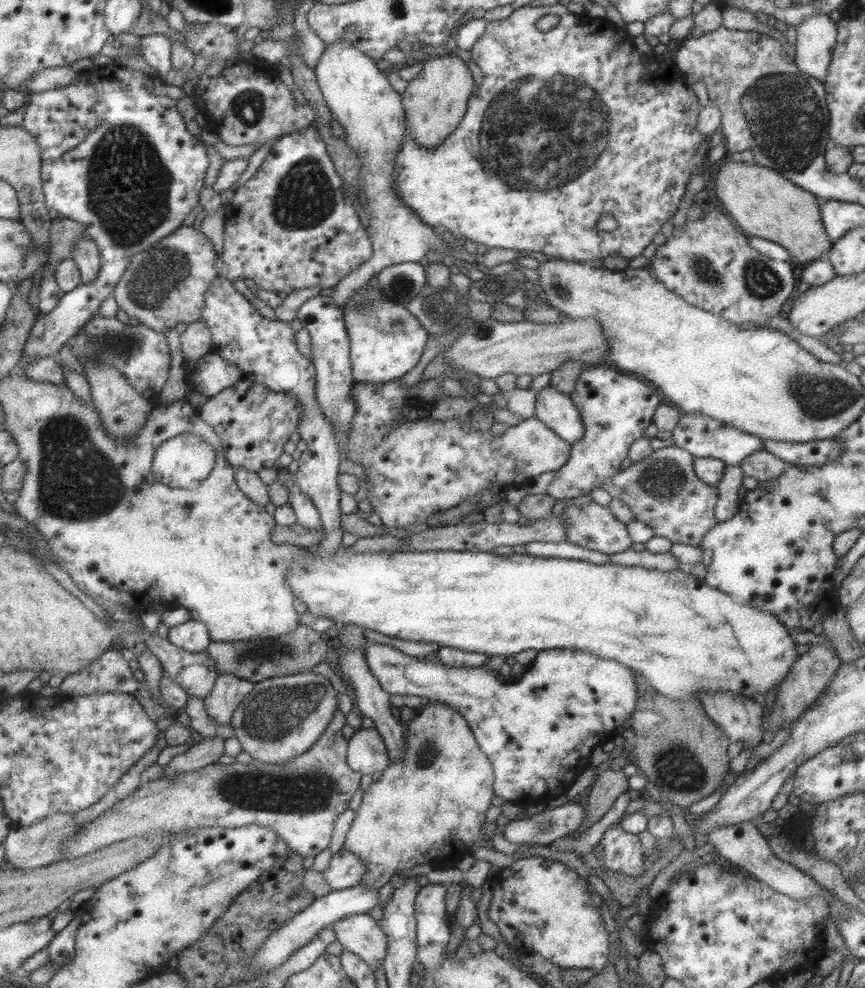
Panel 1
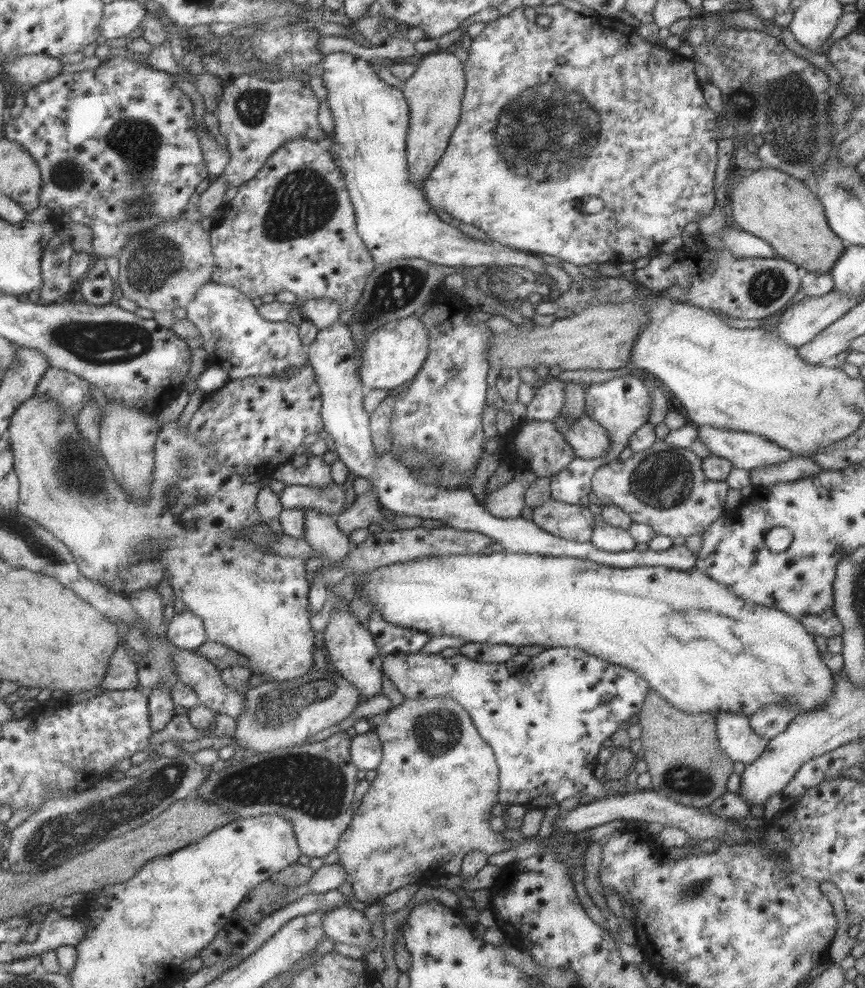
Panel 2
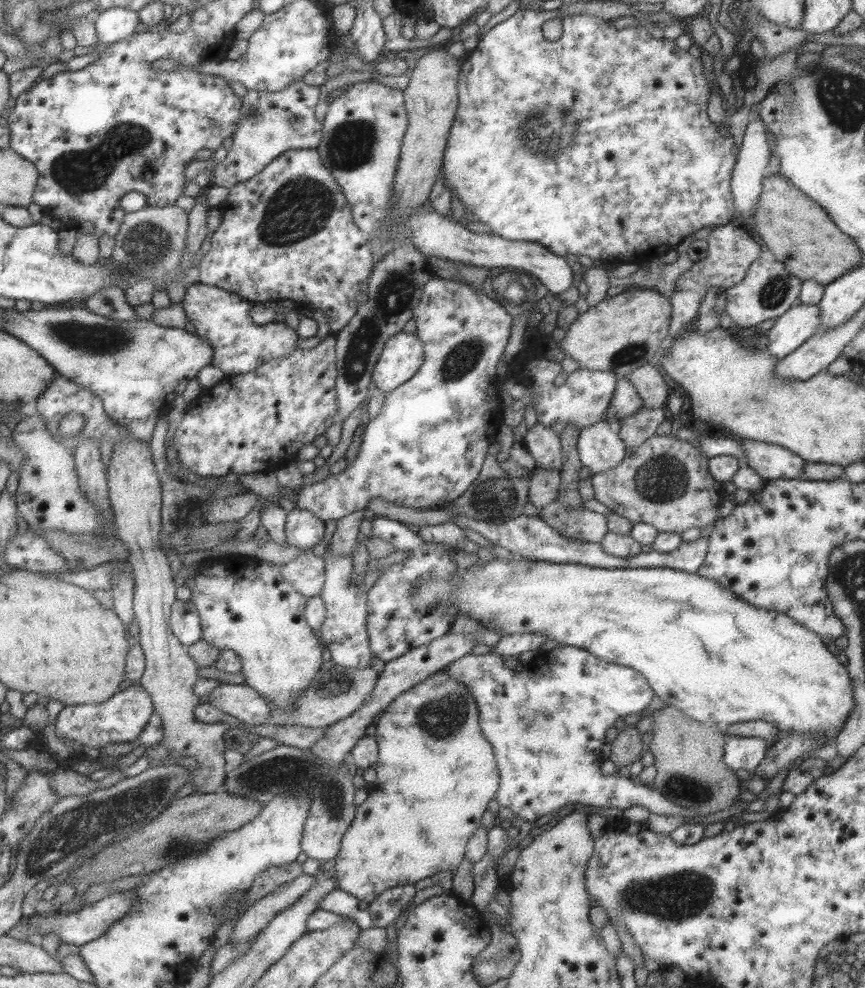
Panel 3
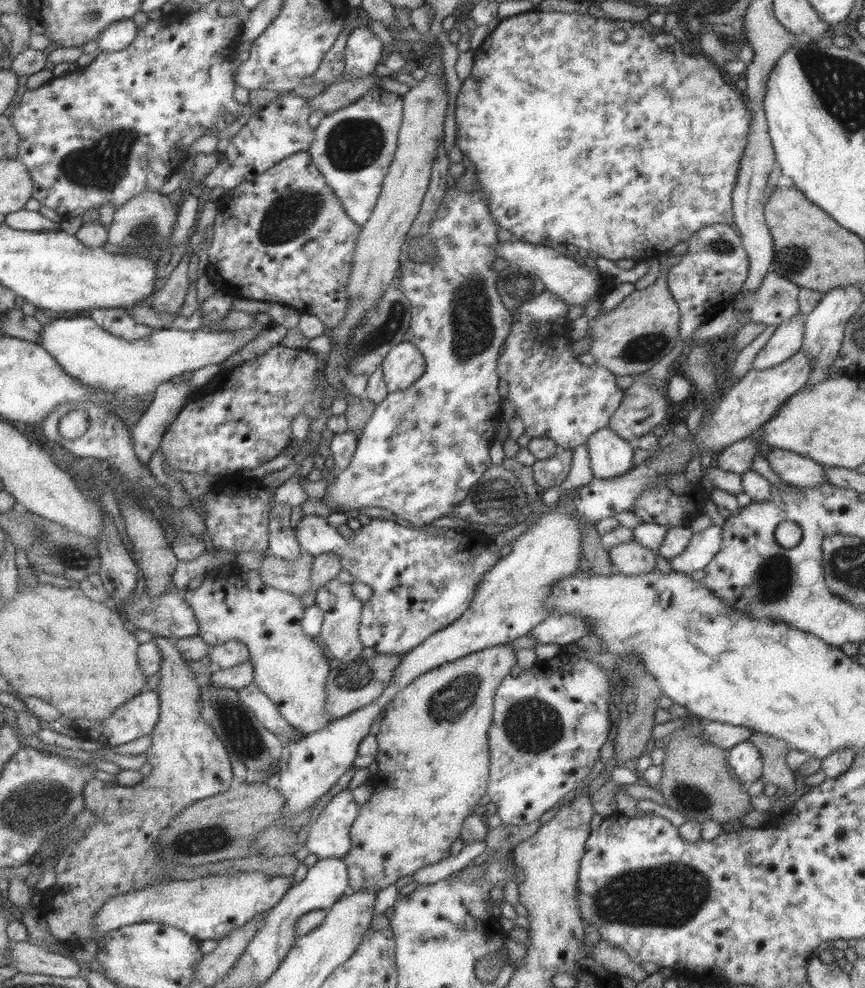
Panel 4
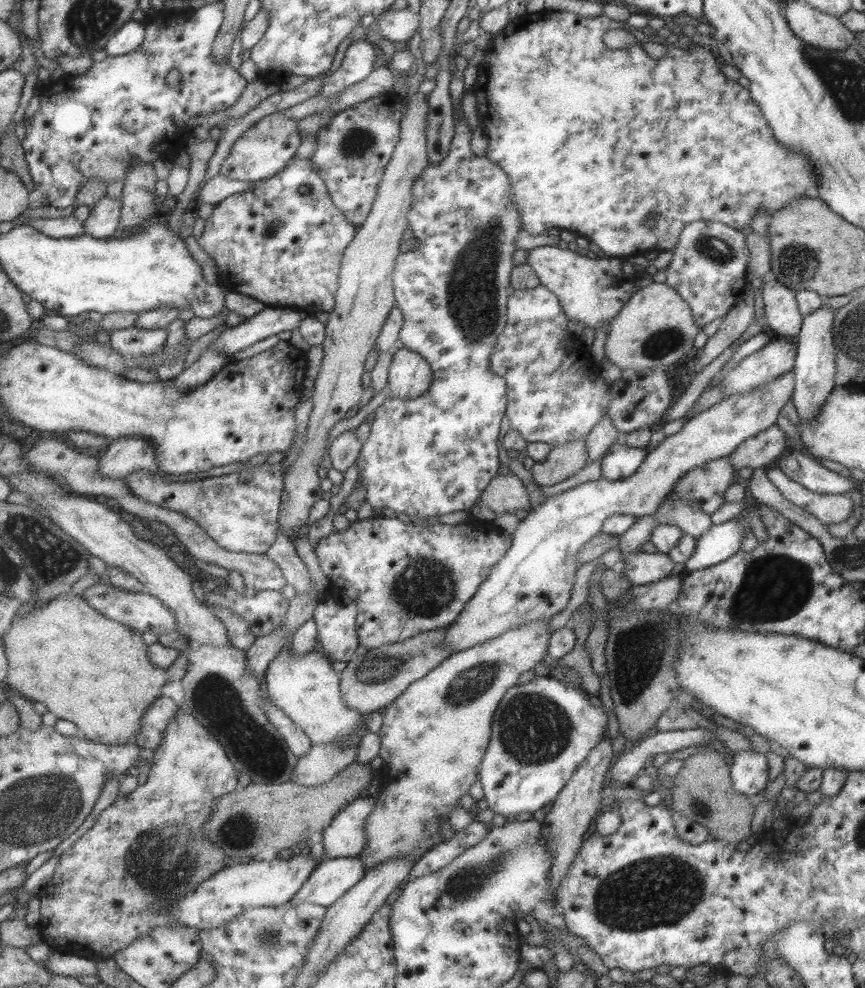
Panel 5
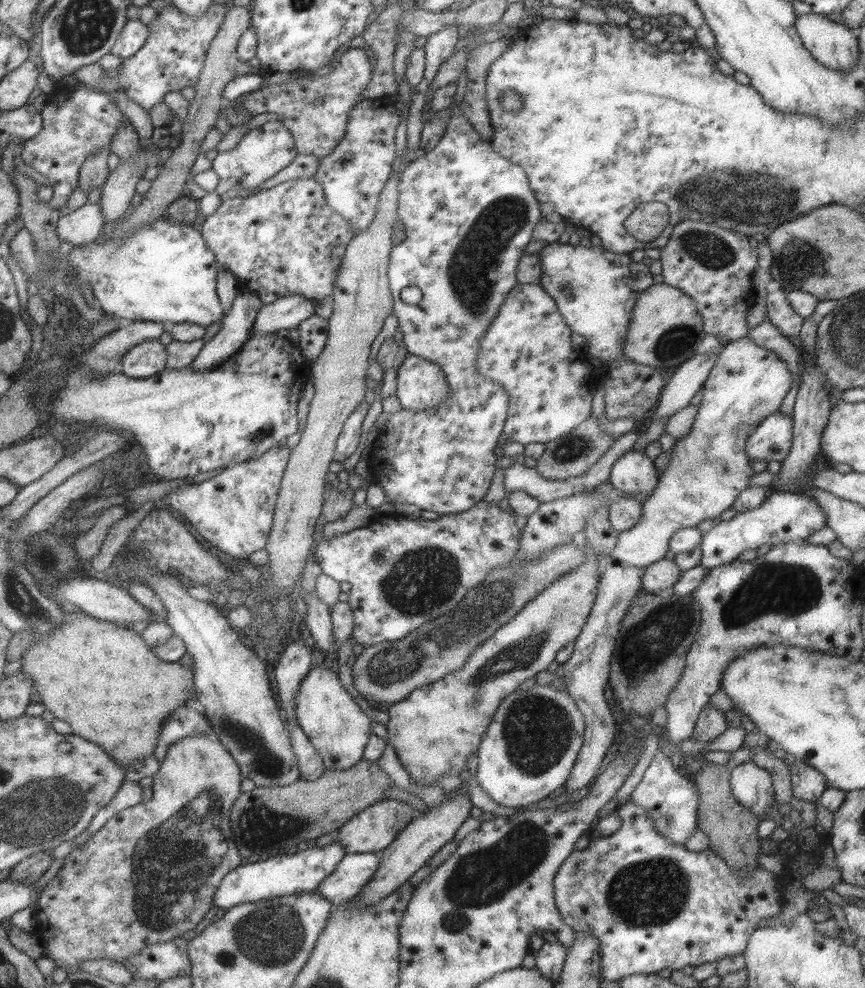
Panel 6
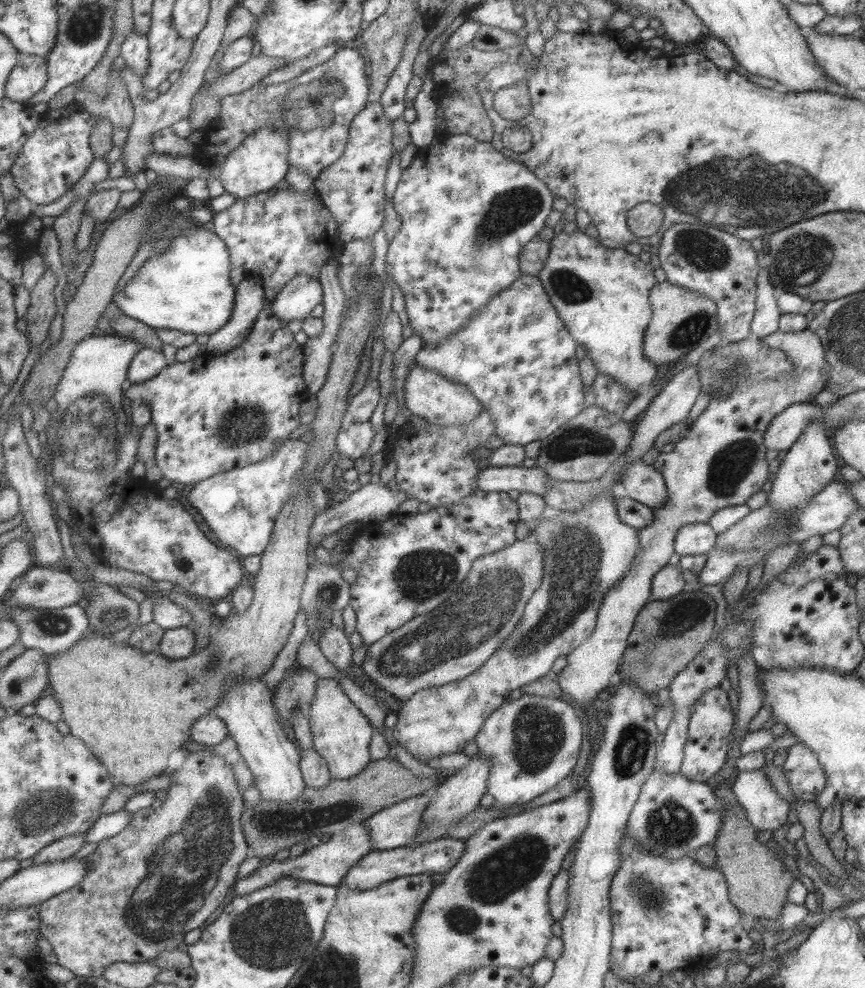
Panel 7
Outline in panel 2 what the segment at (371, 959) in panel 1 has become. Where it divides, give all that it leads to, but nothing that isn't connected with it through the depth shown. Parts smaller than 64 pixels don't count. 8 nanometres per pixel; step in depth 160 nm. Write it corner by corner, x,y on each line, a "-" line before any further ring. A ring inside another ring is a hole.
341,904
328,911
322,920
324,936
349,946
365,946
371,939
371,924
363,910

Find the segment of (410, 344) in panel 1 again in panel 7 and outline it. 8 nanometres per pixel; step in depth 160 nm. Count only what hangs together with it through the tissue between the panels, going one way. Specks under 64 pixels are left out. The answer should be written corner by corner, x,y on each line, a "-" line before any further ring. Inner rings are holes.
413,365
403,383
406,410
428,423
456,425
469,422
482,409
480,402
462,384
447,380
437,372

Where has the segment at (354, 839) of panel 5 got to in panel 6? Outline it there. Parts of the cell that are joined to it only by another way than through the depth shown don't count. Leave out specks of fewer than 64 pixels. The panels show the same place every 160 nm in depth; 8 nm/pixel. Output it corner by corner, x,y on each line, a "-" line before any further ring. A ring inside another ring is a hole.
381,799
361,809
357,814
349,817
334,833
336,841
346,853
378,853
396,837
396,834
405,828
405,825
417,813
403,801
396,799

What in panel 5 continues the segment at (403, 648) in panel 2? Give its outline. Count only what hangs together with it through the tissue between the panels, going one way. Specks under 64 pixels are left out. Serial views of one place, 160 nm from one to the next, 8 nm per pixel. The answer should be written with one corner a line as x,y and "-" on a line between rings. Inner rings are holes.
371,518
365,520
356,520
350,524
347,530
343,532
334,531
327,536
321,538
314,544
315,555
318,558
323,575
327,576
331,581
337,578
349,582
349,587
358,591
357,598
354,599
357,609
355,632
357,633
358,644
365,649
378,648
391,643
401,643
420,632
428,630
436,630
436,628
448,626
453,622
454,618
463,610
463,605
473,596
473,593
479,588
479,584
485,580
485,576
489,575
491,568
499,562
498,560
505,555
509,549
513,536
507,535
500,528
496,528
491,523
480,522
475,519
464,521
460,524
431,524
427,526
414,526
413,524
403,524
397,518

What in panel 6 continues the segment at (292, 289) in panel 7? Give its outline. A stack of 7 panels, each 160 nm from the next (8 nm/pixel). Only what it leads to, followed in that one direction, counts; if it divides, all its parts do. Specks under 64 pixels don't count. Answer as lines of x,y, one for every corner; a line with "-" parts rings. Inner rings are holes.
296,294
262,305
251,325
249,336
275,332
281,328
296,328
300,322
314,314
314,306
314,302

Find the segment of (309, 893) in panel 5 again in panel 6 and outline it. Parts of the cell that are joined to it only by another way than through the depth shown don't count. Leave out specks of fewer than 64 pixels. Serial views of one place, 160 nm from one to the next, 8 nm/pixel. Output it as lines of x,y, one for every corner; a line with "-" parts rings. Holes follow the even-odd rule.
346,853
330,874
321,879
316,893
333,906
349,901
368,883
378,864
378,853

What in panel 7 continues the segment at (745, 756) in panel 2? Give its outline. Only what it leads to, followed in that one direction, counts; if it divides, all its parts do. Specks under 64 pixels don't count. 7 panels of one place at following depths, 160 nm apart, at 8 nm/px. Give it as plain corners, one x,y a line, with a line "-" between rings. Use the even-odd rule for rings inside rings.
761,768
737,771
729,787
757,831
774,831
788,823
790,806
774,791

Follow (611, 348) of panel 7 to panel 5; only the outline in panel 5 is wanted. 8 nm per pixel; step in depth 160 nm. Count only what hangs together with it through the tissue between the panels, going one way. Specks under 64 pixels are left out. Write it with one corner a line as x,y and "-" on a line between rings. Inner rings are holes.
544,245
529,249
524,262
533,269
540,285
558,298
559,305
569,320
577,320
585,328
591,327
592,329
594,328
593,330
604,322
607,322
606,324
609,326
611,318
621,310
621,306
626,304
627,300
631,298
630,296
642,285
642,282
637,281
634,277
629,278
621,273
622,264
619,257
599,255
598,258
593,260
585,255
581,256
575,251
560,249
556,245

